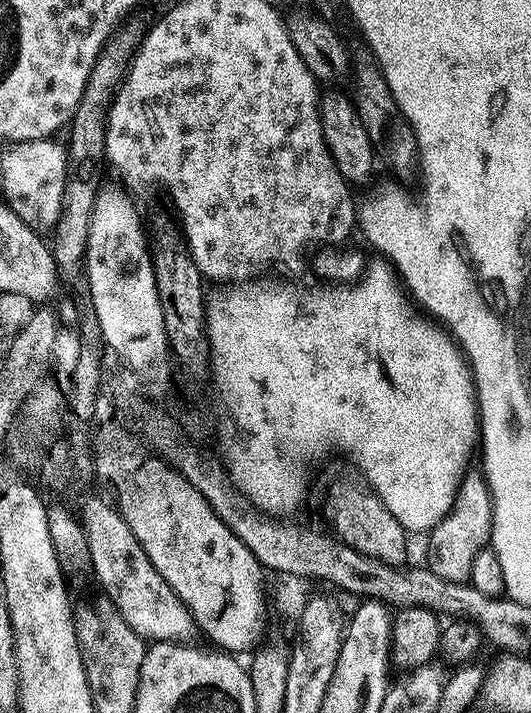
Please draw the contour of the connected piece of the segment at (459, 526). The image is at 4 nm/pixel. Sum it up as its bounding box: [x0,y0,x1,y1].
[426,471,492,585]

